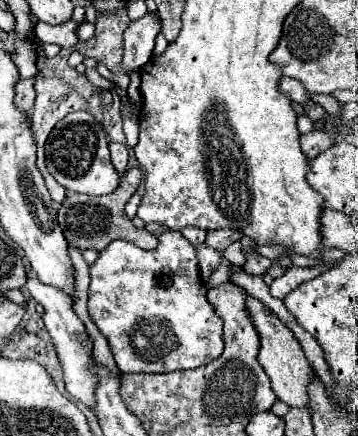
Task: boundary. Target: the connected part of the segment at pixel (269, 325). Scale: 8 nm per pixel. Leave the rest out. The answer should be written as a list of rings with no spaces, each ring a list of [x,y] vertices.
[[[247,296],[247,310],[251,314],[251,320],[259,332],[261,338],[261,350],[259,350],[259,362],[263,366],[263,370],[269,374],[271,378],[271,386],[273,392],[277,394],[277,398],[281,402],[285,402],[291,408],[307,408],[309,410],[309,394],[307,394],[307,386],[313,378],[313,368],[307,362],[303,348],[299,346],[299,340],[291,334],[291,330],[267,308],[263,306],[257,298]]]

